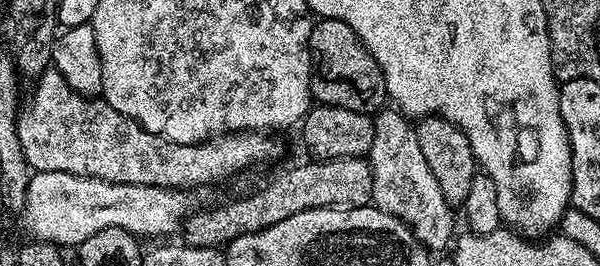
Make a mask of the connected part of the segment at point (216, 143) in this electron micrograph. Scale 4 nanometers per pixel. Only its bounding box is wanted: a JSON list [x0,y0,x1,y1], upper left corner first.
[17,67,283,191]

